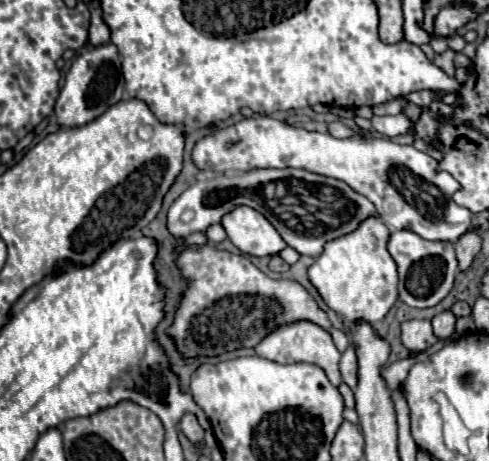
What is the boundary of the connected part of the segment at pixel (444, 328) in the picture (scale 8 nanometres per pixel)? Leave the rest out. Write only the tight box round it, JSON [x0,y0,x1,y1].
[432,311,456,341]

